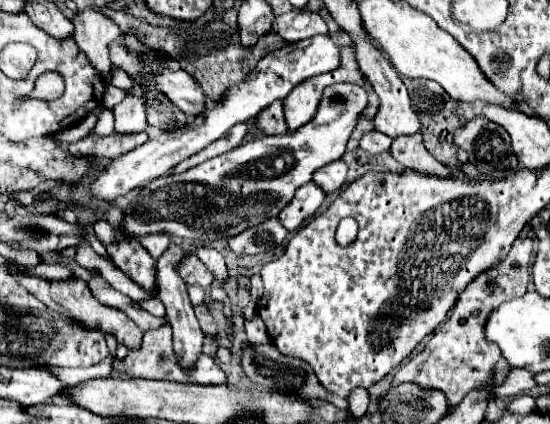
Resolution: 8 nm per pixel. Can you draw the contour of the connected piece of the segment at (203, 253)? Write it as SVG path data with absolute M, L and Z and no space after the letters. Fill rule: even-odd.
M201 246L201 248L193 250L193 254L195 254L195 256L197 256L205 266L209 266L209 268L213 270L217 282L227 280L227 266L225 266L225 260L223 260L223 256L221 256L215 248Z

